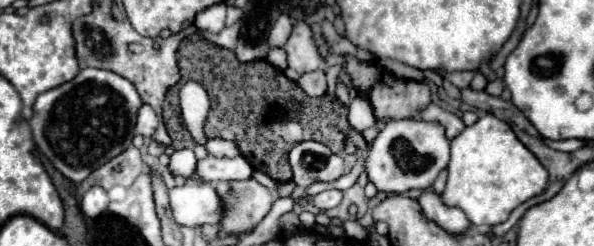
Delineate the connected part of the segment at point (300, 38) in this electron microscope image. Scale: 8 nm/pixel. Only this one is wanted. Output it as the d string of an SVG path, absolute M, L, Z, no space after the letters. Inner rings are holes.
M299 22L287 44L283 46L283 50L287 52L287 62L289 66L299 72L299 74L305 74L305 72L313 72L313 70L319 70L321 68L321 56L313 44L313 34L311 34L311 28L305 24L305 22Z

